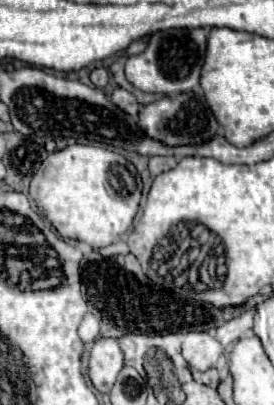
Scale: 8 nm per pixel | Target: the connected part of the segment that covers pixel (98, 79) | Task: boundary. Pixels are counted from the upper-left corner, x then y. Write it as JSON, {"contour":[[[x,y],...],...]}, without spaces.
{"contour":[[[99,66],[99,68],[91,70],[91,82],[93,82],[97,88],[105,88],[105,86],[107,86],[107,80],[109,80],[109,72],[107,72],[107,68]]]}

